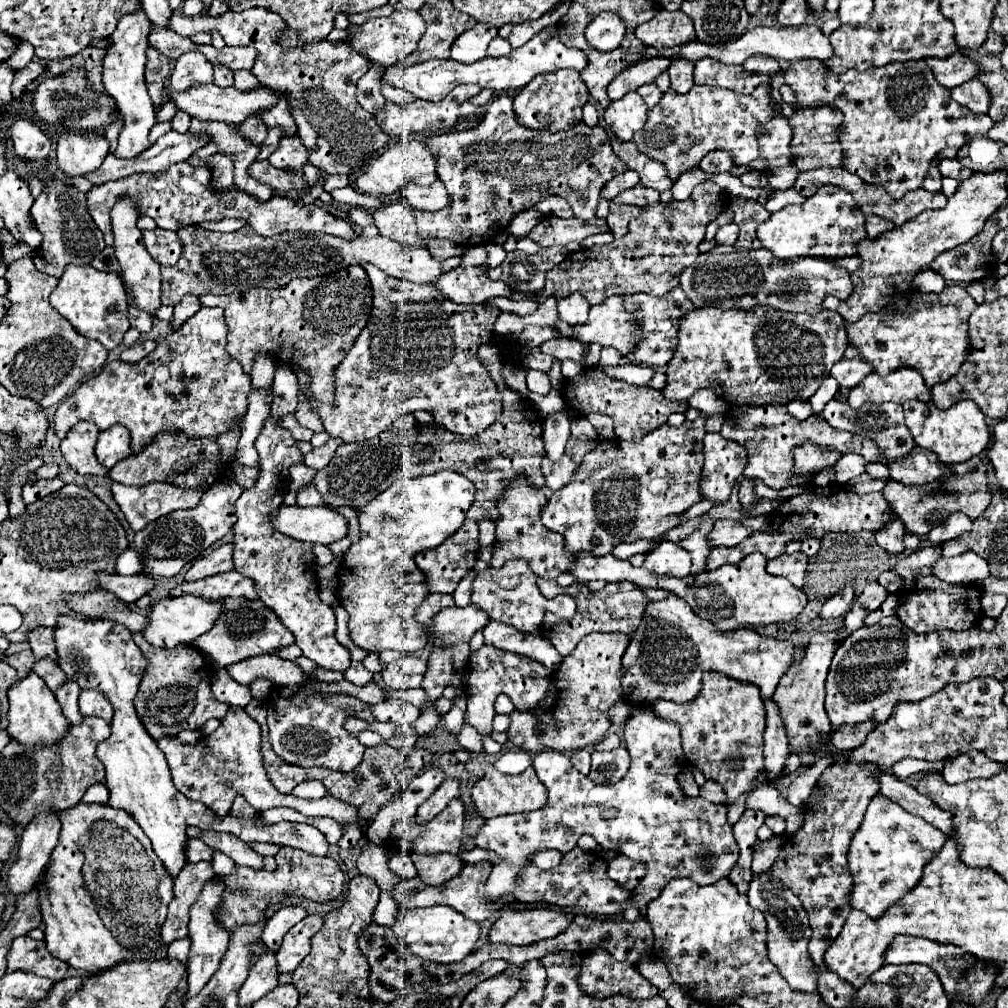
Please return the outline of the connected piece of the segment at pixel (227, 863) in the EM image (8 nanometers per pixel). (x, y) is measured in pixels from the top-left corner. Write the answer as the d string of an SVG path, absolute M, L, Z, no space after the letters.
M214 852L212 866L214 866L214 870L216 870L218 876L230 876L234 872L234 868L236 868L236 864L228 856L224 856L222 852Z

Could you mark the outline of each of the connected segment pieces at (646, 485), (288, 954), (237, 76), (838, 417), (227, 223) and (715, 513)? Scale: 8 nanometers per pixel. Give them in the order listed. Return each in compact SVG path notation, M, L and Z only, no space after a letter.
M698 416L694 422L686 420L680 428L664 424L648 432L648 436L644 436L644 440L640 442L624 442L620 438L600 442L596 450L585 455L574 478L562 490L552 494L542 512L544 526L560 532L566 538L568 554L590 550L596 556L610 554L614 546L620 542L636 542L640 538L654 540L662 536L666 530L678 526L680 516L690 506L702 500L700 494L700 478L704 464L702 438L706 434L706 428L702 426L704 426L702 416Z
M318 914L306 916L300 924L292 926L288 934L282 940L282 946L276 954L278 960L278 972L294 972L300 962L308 956L310 952L310 940L318 932L318 928L324 924L324 918Z
M236 70L234 72L234 86L238 90L248 90L248 88L258 88L260 82L256 80L256 76L252 76L252 72L248 72L248 70Z
M830 400L822 412L824 420L828 420L828 424L832 424L836 430L850 430L854 434L862 434L870 440L874 440L876 444L880 444L880 450L884 452L884 456L888 456L888 460L896 460L896 456L906 456L916 444L904 424L904 412L902 412L902 404L896 402L884 402L884 404L862 404L860 408L850 408L848 402L838 402L838 400Z
M220 220L220 222L208 222L208 224L200 224L204 230L218 230L218 232L236 232L244 226L244 220Z
M736 482L732 489L732 496L728 498L728 502L724 504L718 504L718 508L712 508L710 510L710 518L736 518L736 520L744 519L744 516L740 516L740 502L738 502L738 491L740 483Z

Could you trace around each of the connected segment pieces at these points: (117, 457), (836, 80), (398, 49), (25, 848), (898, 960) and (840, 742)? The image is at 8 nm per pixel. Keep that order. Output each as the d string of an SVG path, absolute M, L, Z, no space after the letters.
M116 424L116 426L100 432L98 444L96 444L96 458L100 460L100 464L104 464L106 468L112 468L116 462L128 458L130 454L132 454L132 450L130 450L128 428Z
M804 59L792 62L784 74L786 84L798 92L800 104L832 104L844 114L844 124L840 126L840 144L844 144L844 168L864 182L880 184L886 192L900 200L906 192L922 188L924 174L936 166L944 156L956 158L958 150L972 140L972 136L986 136L994 126L992 118L986 114L974 114L968 108L956 104L950 98L950 90L942 88L934 78L934 72L924 60L896 62L882 68L868 68L866 72L848 70L846 74L832 74L820 64L820 60Z
M394 10L392 16L388 18L368 18L364 24L358 26L358 32L348 32L346 36L346 44L350 48L354 48L358 54L366 56L368 60L380 64L380 66L392 66L392 64L400 64L402 58L410 56L416 46L418 46L418 40L422 38L426 30L426 22L424 18L414 12L414 10Z
M48 808L28 824L18 844L18 860L8 872L8 888L14 896L30 892L32 884L40 882L40 874L46 870L50 854L58 842L58 834L58 810Z
M896 936L886 952L886 964L926 964L926 938Z
M864 722L864 724L858 724L856 728L842 728L840 732L836 732L836 736L832 736L832 744L838 750L854 750L854 748L858 748L858 746L864 744L866 736L876 726L878 724L874 724L874 722Z

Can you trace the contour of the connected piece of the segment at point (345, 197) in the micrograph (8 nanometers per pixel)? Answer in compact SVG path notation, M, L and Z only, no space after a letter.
M346 186L346 188L338 188L338 190L332 190L332 198L336 202L344 202L348 206L354 206L354 208L366 208L366 210L376 210L380 206L378 198L376 196L368 196L368 194L362 194L362 192L356 192L354 188Z

